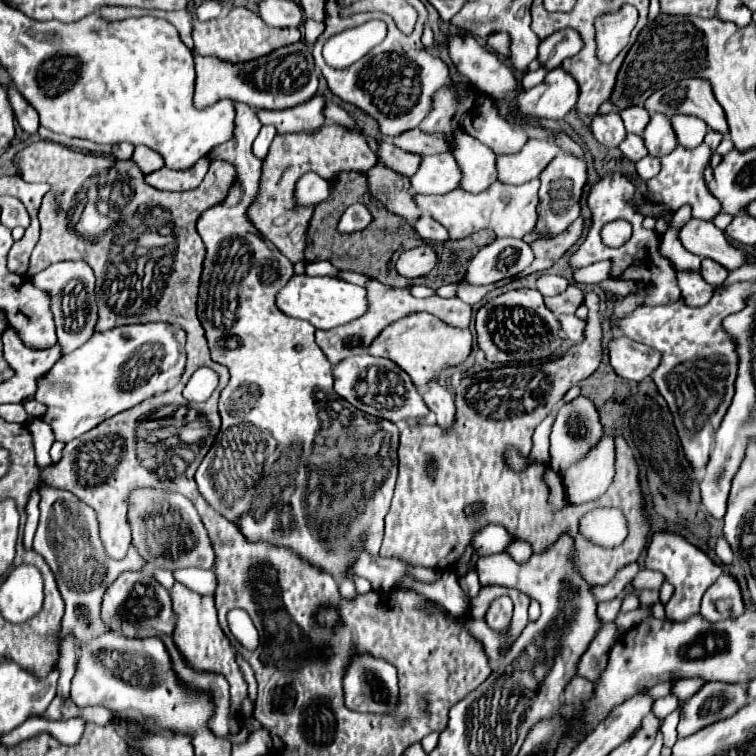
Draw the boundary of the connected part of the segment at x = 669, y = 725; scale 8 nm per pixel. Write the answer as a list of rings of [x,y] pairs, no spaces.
[[[679,701],[678,707],[668,715],[663,722],[661,732],[663,733],[663,747],[672,748],[678,740],[677,725],[680,720],[680,710],[684,702]]]

